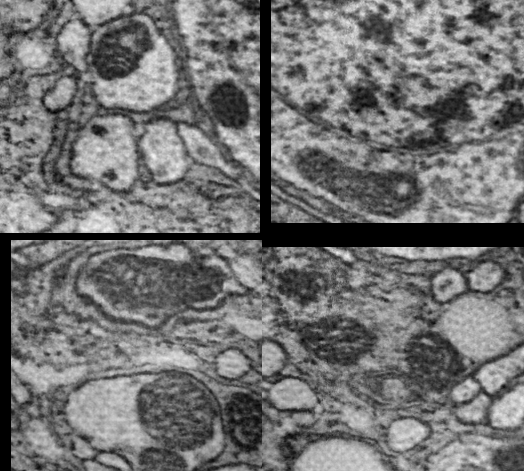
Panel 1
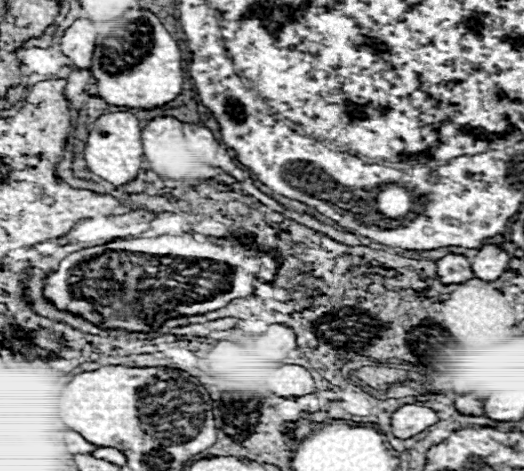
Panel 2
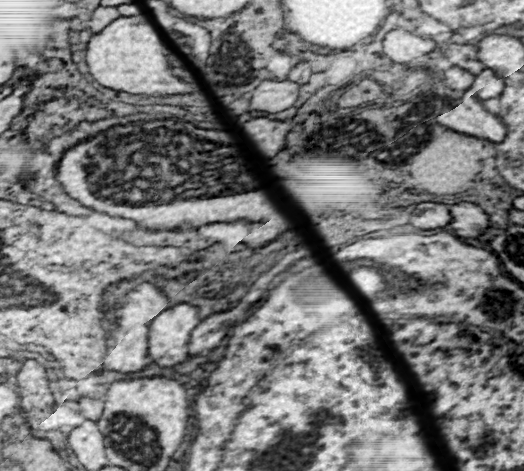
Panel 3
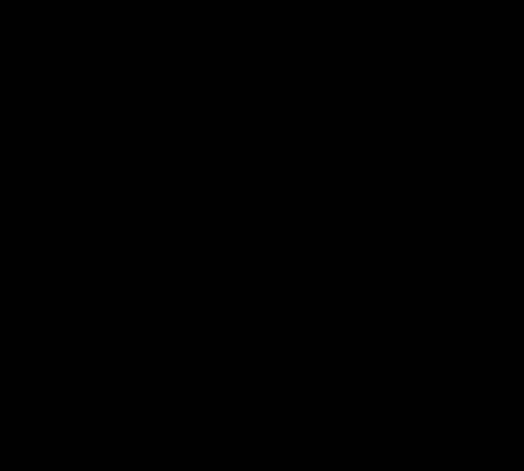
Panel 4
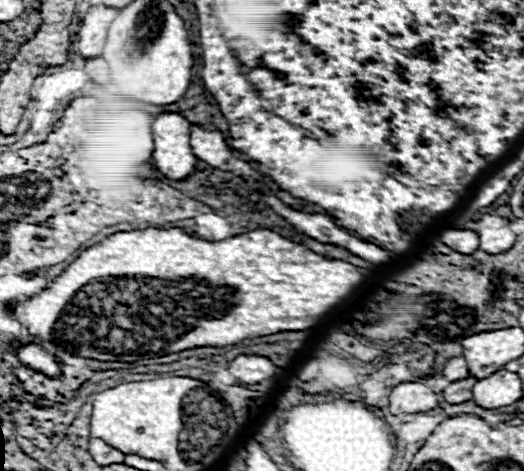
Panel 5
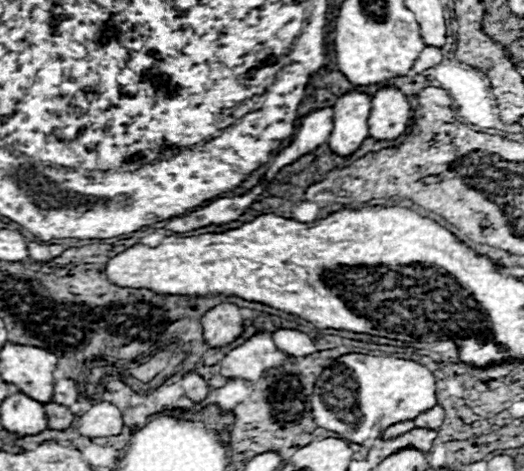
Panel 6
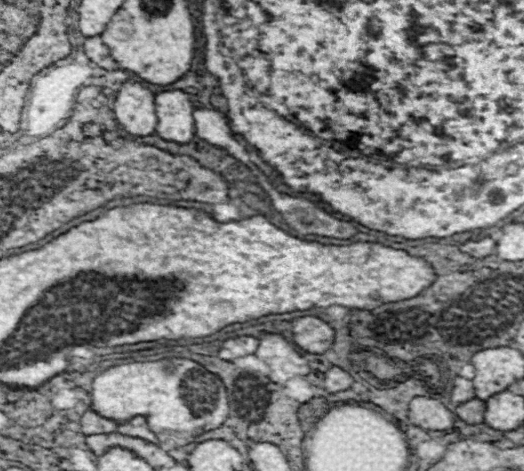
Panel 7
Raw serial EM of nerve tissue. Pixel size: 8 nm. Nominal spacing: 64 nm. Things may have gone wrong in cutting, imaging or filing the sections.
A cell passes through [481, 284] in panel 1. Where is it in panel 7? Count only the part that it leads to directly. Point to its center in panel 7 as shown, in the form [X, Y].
[516, 242]

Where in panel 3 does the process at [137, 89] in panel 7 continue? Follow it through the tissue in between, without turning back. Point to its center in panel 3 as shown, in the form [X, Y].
[145, 313]

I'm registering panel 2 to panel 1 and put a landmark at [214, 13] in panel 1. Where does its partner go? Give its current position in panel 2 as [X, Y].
[216, 16]

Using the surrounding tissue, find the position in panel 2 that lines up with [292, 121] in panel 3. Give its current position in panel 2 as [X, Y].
[308, 352]

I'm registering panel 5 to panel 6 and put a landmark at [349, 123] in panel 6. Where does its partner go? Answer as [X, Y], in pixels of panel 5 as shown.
[174, 139]

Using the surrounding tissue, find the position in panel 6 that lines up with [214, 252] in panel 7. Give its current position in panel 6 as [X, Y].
[308, 249]

